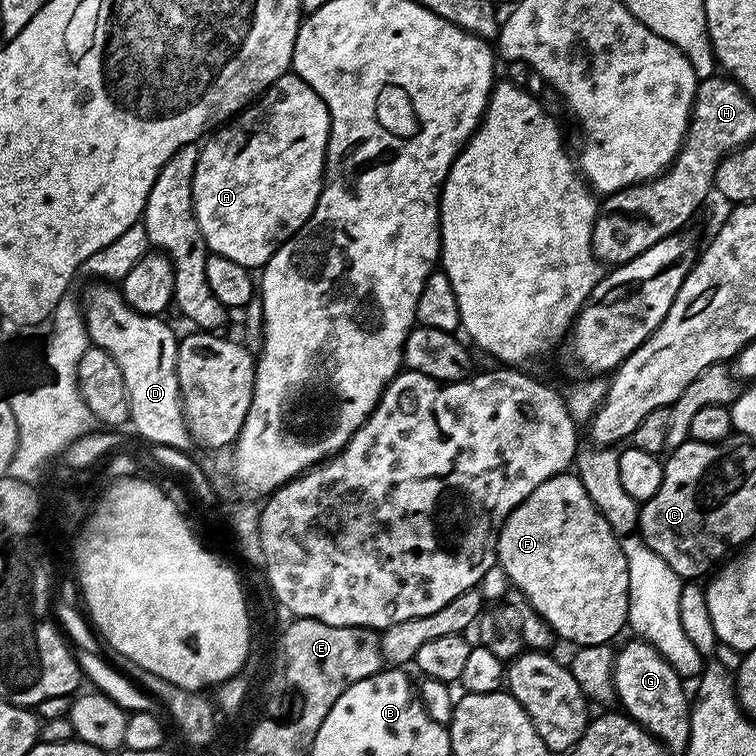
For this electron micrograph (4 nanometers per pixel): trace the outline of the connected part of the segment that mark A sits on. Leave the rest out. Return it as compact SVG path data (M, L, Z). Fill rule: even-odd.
M286 74L273 82L266 91L261 92L258 99L249 104L243 112L233 116L223 126L217 127L214 134L212 134L216 136L209 135L203 141L200 157L198 158L198 166L194 170L192 189L194 190L194 210L198 218L198 226L202 230L202 238L208 243L209 253L222 258L230 258L230 262L238 262L238 266L249 270L263 269L268 259L308 221L310 214L316 208L320 190L324 186L324 155L328 153L329 130L328 107L324 105L320 95L301 76Z

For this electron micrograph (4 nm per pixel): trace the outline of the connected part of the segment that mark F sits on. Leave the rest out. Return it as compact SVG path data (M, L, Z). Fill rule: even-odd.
M571 471L559 472L557 476L552 476L542 486L538 486L525 498L515 510L508 515L506 522L500 527L500 537L496 547L496 558L498 561L499 571L504 571L508 575L508 580L528 599L528 604L535 615L541 616L549 626L552 627L553 633L564 640L569 640L573 646L581 648L598 646L599 644L613 643L613 639L620 631L626 628L628 623L628 580L627 580L627 558L621 548L621 537L610 521L600 512L598 506L591 500L590 494L586 492L583 482L580 481L576 474Z

